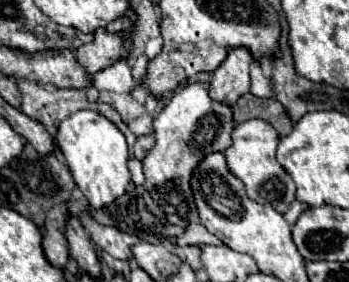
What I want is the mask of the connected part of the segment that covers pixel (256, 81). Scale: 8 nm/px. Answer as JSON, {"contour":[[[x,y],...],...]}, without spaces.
{"contour":[[[257,61],[251,65],[251,93],[257,97],[275,97],[273,79],[263,75],[261,65]]]}

